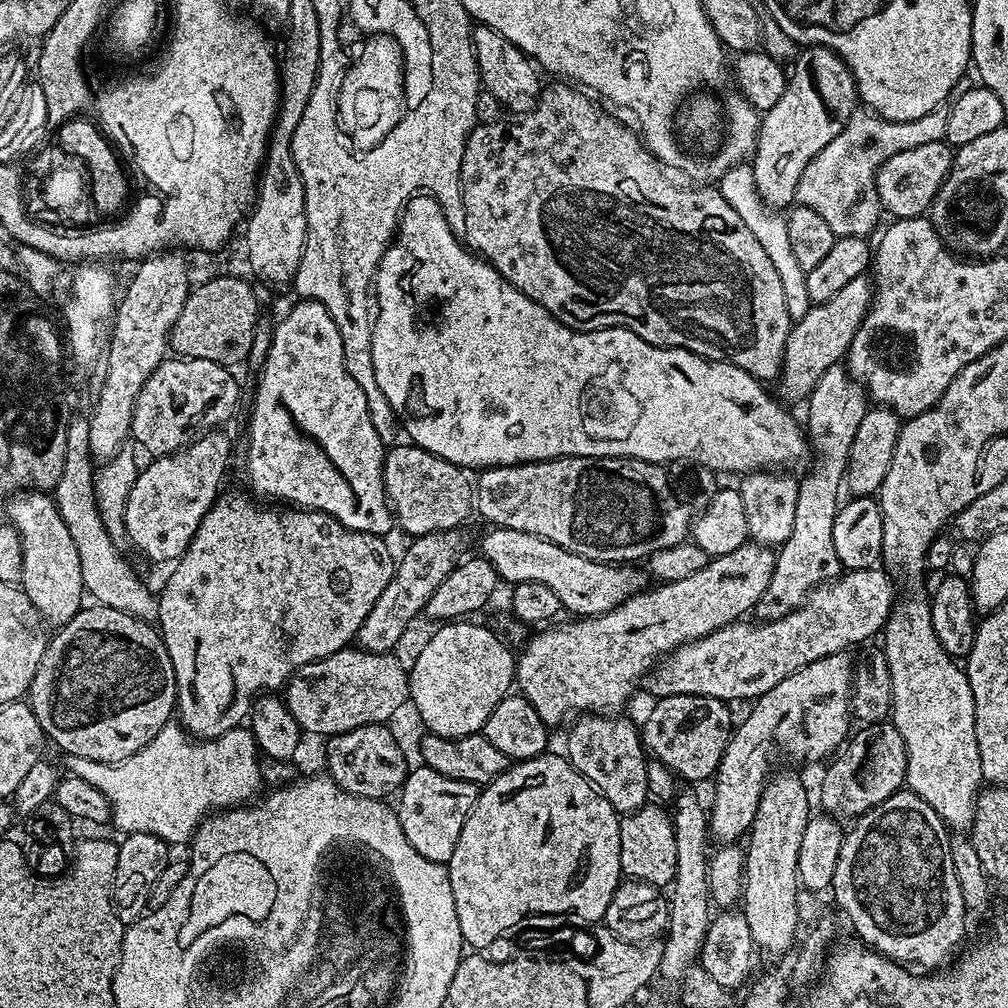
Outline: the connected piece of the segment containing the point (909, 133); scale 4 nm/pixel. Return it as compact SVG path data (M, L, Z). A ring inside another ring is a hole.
M868 110L853 112L846 122L846 126L838 134L838 138L834 138L834 142L830 142L830 146L821 150L809 162L806 170L802 170L800 189L796 191L795 203L814 210L830 226L836 238L842 236L871 237L871 232L877 231L876 223L879 222L880 216L882 217L880 199L876 189L878 170L891 156L902 150L922 146L926 142L944 140L947 134L947 118L948 113L944 110L941 110L941 112L940 110L933 110L930 114L926 114L922 118L914 118L910 122L894 122L886 119L883 114L873 114Z

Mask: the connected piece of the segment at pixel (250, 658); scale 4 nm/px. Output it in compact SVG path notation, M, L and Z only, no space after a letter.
M221 491L212 508L202 518L190 546L186 546L180 559L171 565L172 573L169 574L164 589L158 592L156 620L160 637L166 646L166 654L170 654L170 662L174 666L178 720L184 731L194 734L197 740L216 740L231 728L241 727L249 719L252 701L261 695L262 690L283 689L292 675L302 666L312 664L316 660L324 660L330 654L349 647L355 641L362 622L366 622L366 614L370 614L374 602L382 598L382 590L390 586L390 578L394 578L398 563L397 557L395 555L392 557L392 552L388 549L389 541L383 536L350 530L325 512L307 510L279 512L276 509L279 507L257 502L247 491L244 492Z

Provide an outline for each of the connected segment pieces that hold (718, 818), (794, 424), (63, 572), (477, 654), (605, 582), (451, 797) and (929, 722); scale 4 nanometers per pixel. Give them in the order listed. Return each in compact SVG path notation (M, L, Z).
M848 652L830 654L826 658L818 658L818 662L810 662L794 670L794 674L782 678L774 690L766 690L766 694L757 696L751 705L752 713L741 724L739 721L733 727L711 785L712 804L710 800L708 826L713 841L720 840L716 842L728 846L751 829L754 814L758 814L758 802L762 798L764 784L774 768L772 759L776 756L776 748L780 748L781 754L796 764L816 764L819 760L827 761L845 743L850 732L849 696L853 691L854 660L850 657Z
M417 194L404 205L402 215L398 221L396 235L388 249L382 254L380 265L376 268L376 279L374 281L374 323L372 326L372 361L374 362L374 379L378 381L378 390L382 390L382 394L386 394L386 402L390 402L390 406L396 411L399 423L402 425L404 432L409 441L422 450L429 451L430 454L437 455L438 458L445 459L446 462L452 462L463 470L483 470L486 468L505 468L511 464L533 464L535 460L556 460L559 456L629 456L631 460L645 460L646 462L654 462L655 464L671 464L673 462L687 462L692 466L709 468L710 471L723 474L723 472L740 472L739 474L751 474L761 470L792 470L799 460L809 459L810 441L806 435L805 429L783 408L785 405L781 403L775 396L771 396L767 392L765 385L759 380L755 380L750 374L746 374L746 370L742 370L738 366L728 364L724 360L708 360L705 356L699 356L693 352L687 352L685 348L659 348L650 342L646 342L642 338L638 338L638 334L634 334L625 328L603 328L602 330L594 330L593 332L573 332L572 329L566 327L562 322L558 322L549 314L542 306L538 306L538 302L534 302L530 298L526 298L526 294L522 294L522 290L518 290L514 286L510 286L510 282L506 282L506 278L502 278L502 274L498 274L498 270L487 260L476 255L475 252L469 250L462 243L461 237L456 236L450 230L450 226L446 222L444 212L440 208L440 204L436 201L435 196L431 194Z
M25 490L9 495L7 500L7 523L20 535L22 566L19 583L30 602L34 602L41 620L49 625L66 625L83 608L82 598L86 594L74 538L70 538L70 530L66 530L66 522L62 522L62 514L48 492Z
M472 620L449 621L439 625L439 628L421 648L414 664L409 669L409 699L412 706L415 706L421 720L424 722L426 729L431 735L445 736L451 740L456 740L459 736L477 735L484 727L486 718L493 713L495 706L506 695L509 695L513 684L515 683L515 655L511 654L509 648L497 638L497 636L488 628L474 624Z
M493 527L480 540L479 555L494 566L497 577L501 581L509 580L515 586L522 582L542 582L542 586L550 586L554 594L558 594L558 602L565 613L576 618L597 616L614 610L622 602L645 591L650 580L636 566L605 564L599 560L591 560L585 556L574 554L546 538L538 538L534 534L526 534L522 530Z
M413 767L398 793L398 815L402 834L406 834L406 842L410 842L410 846L414 846L422 858L447 865L454 854L454 846L458 846L462 826L476 804L477 795L475 784L458 782L458 778L446 778L433 768Z
M920 592L903 596L893 603L892 613L882 629L882 649L892 683L890 721L906 744L906 788L926 801L944 819L949 829L968 830L972 827L976 796L984 780L982 762L978 758L974 690L970 690L967 671L956 665L959 663L943 648L942 642L938 642L938 634L934 634L929 597Z

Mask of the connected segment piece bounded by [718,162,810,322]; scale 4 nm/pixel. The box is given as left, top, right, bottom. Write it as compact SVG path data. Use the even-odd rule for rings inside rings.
M745 162L726 170L726 174L718 182L718 187L722 198L726 198L726 202L730 202L734 210L738 210L742 222L750 226L750 231L754 233L754 238L758 238L762 250L766 250L770 262L774 262L774 270L778 270L778 278L782 278L782 290L786 290L786 310L790 310L790 318L793 322L802 319L810 307L806 294L806 273L794 258L785 217L779 211L769 210L764 199L758 194L751 163Z

